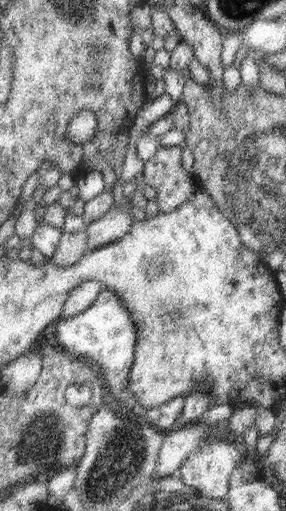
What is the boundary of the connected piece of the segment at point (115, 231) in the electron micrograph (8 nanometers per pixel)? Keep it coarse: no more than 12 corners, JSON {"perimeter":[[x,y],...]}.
{"perimeter":[[114,205],[87,226],[90,251],[119,242],[136,221]]}

